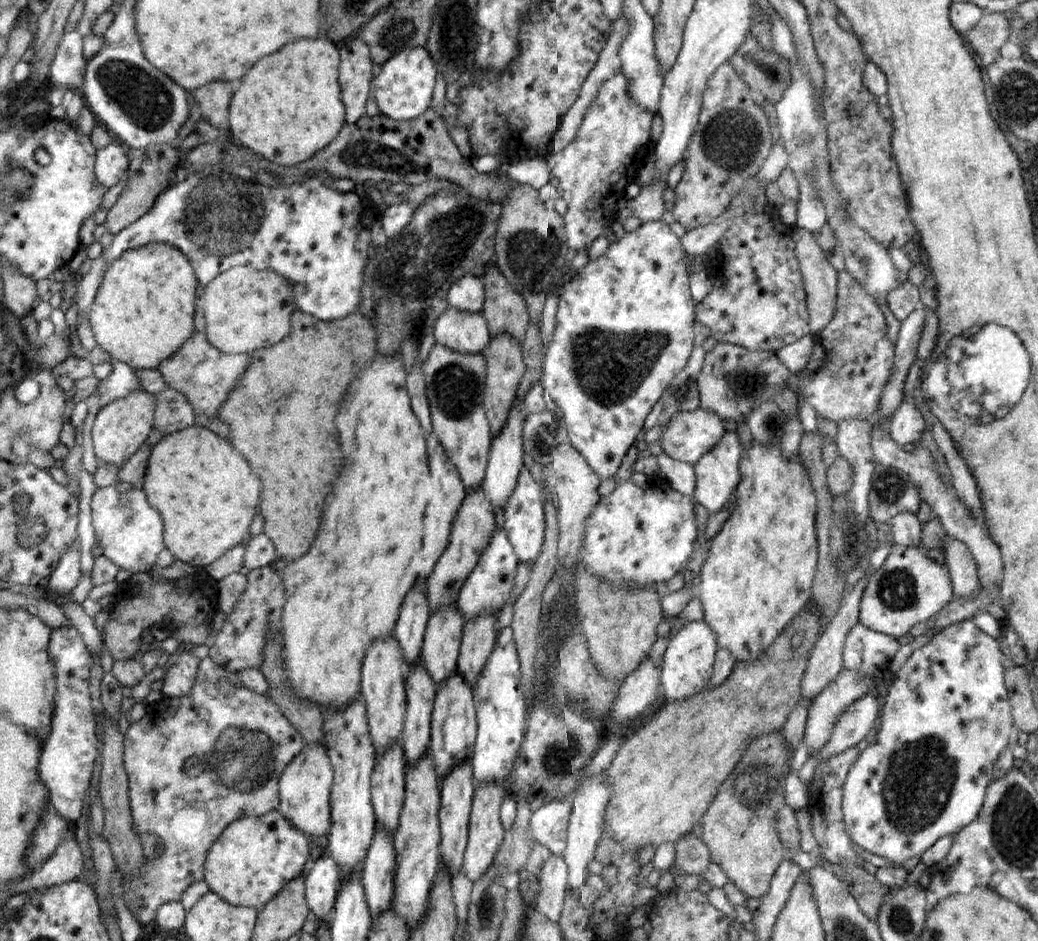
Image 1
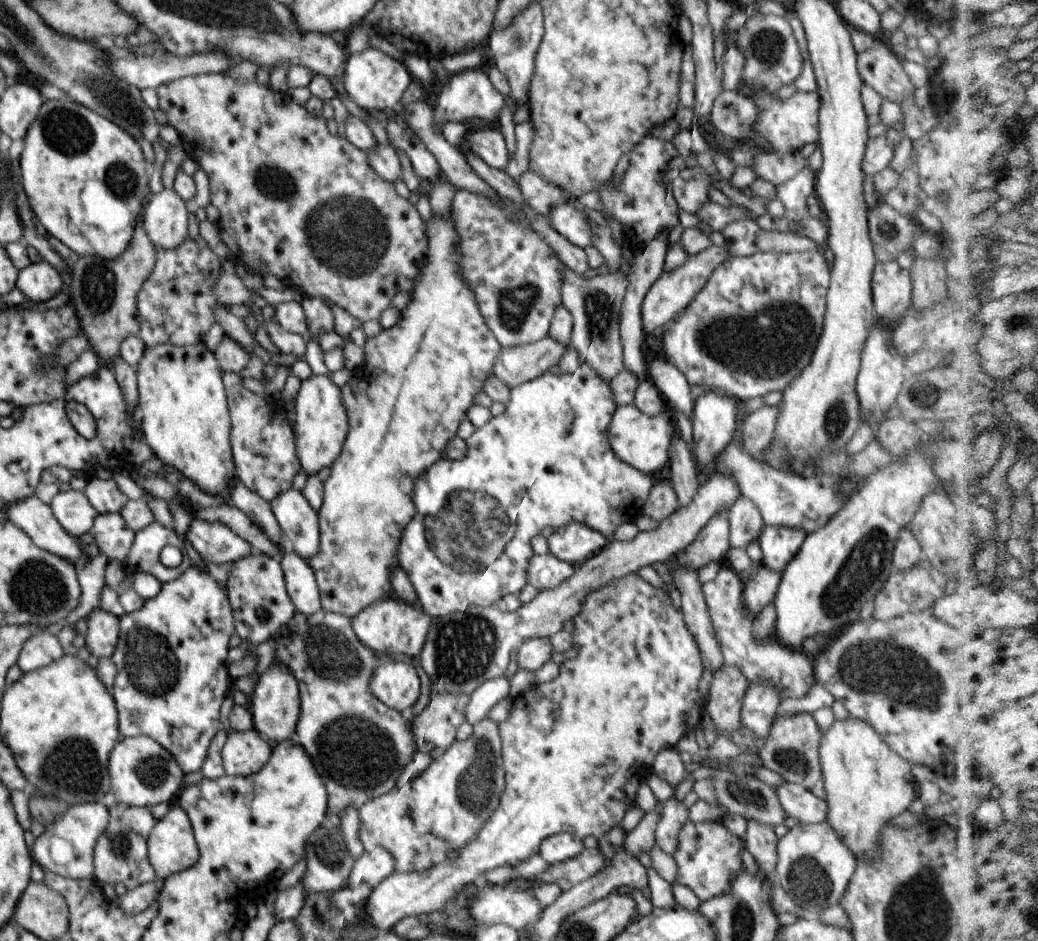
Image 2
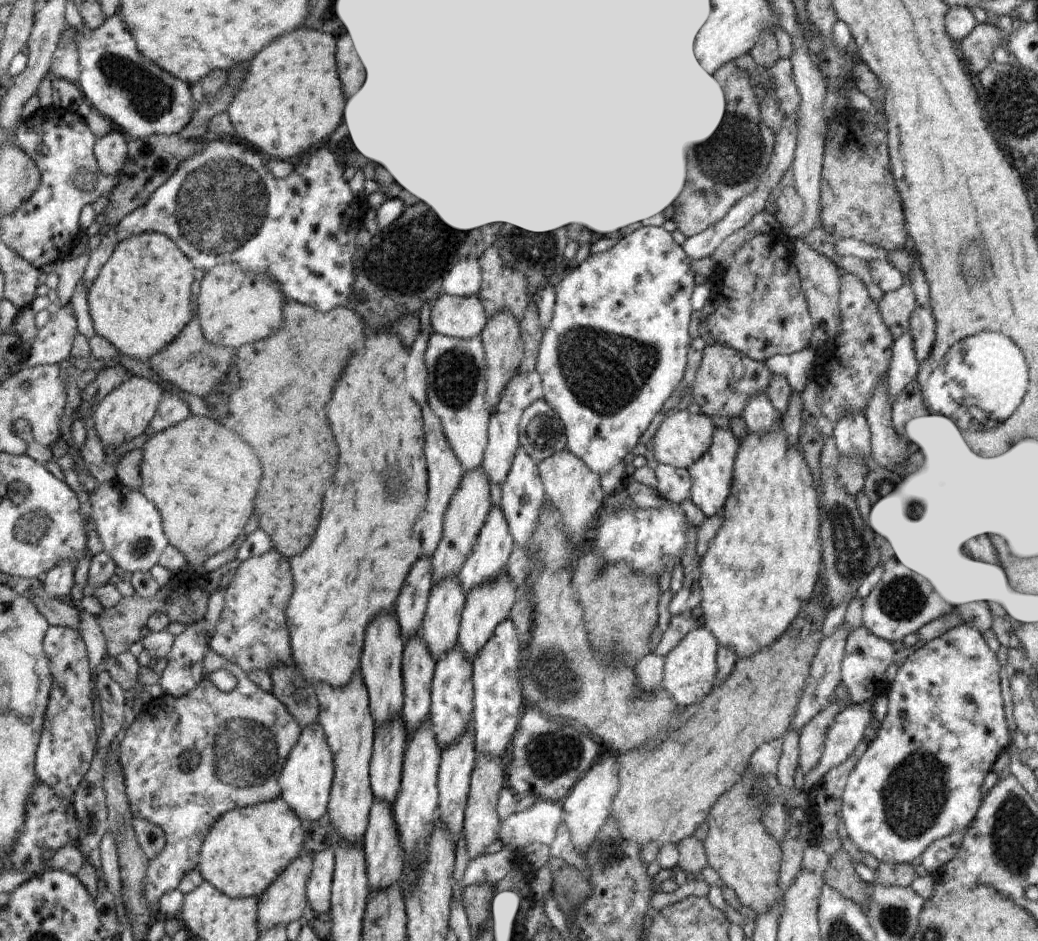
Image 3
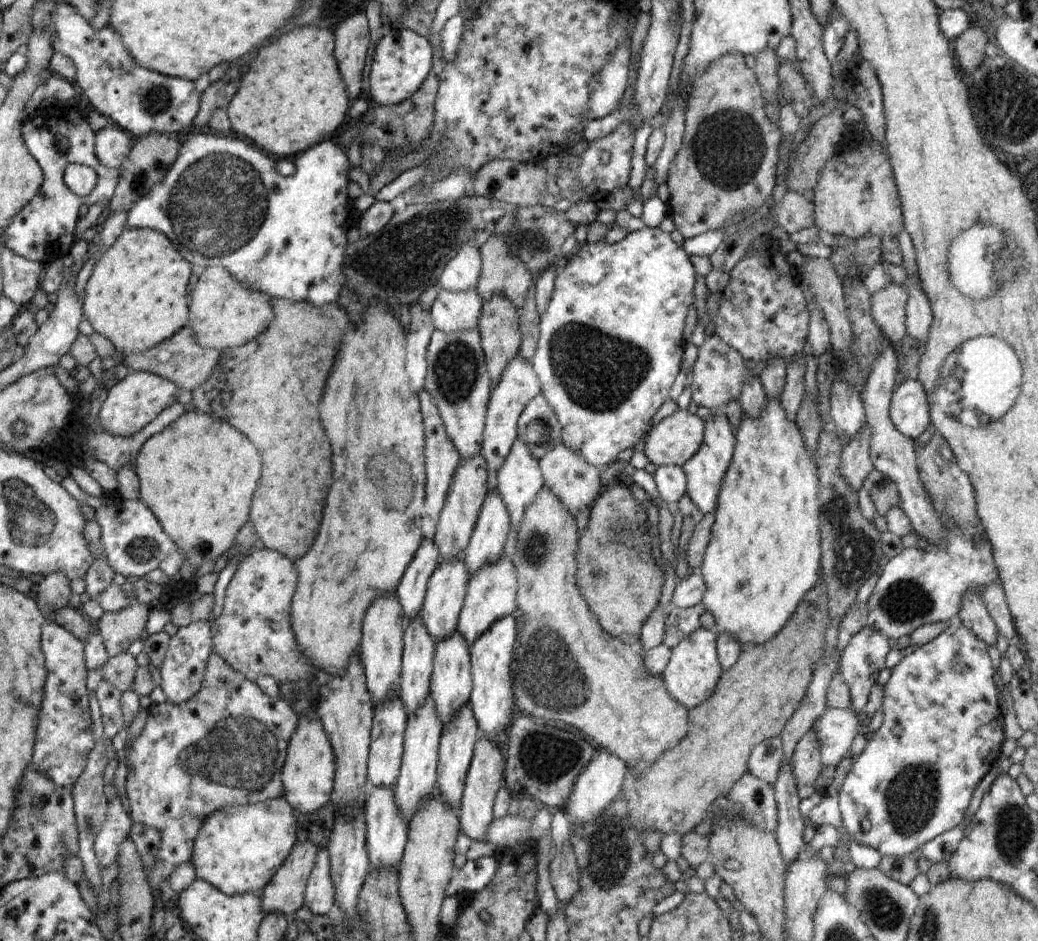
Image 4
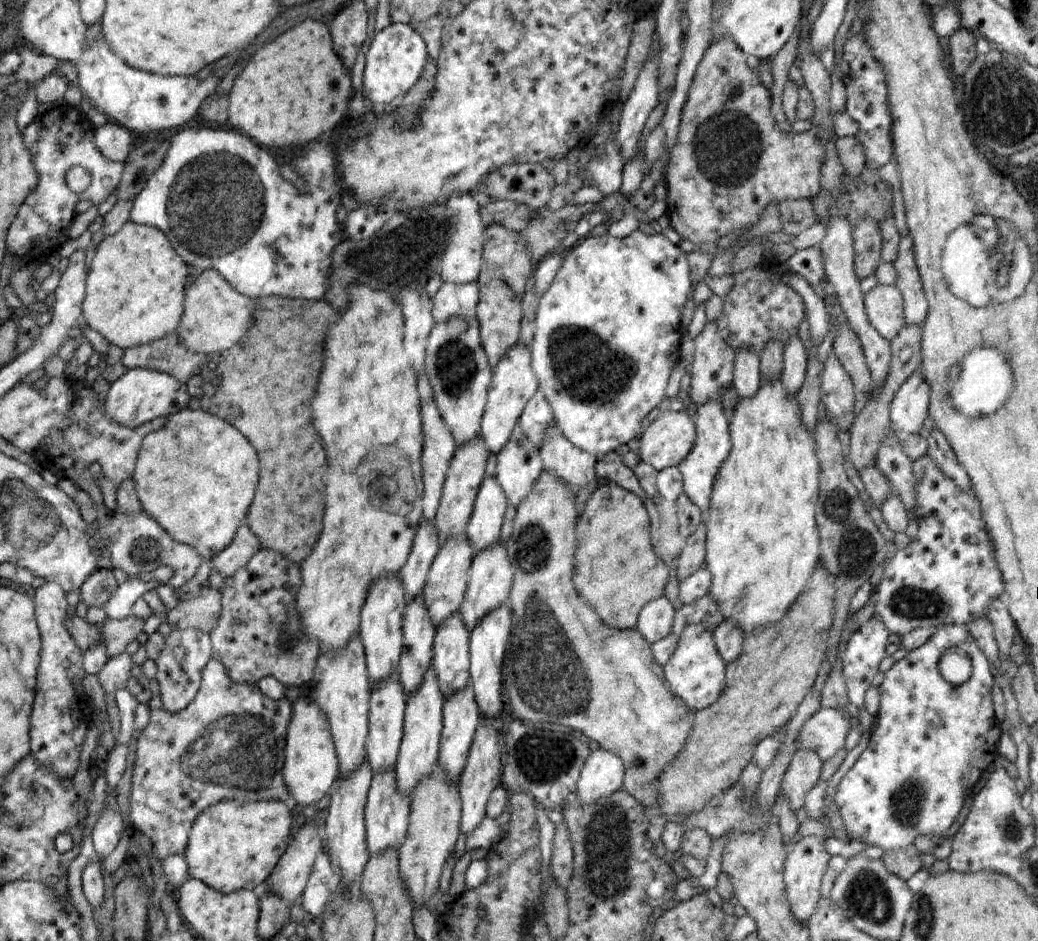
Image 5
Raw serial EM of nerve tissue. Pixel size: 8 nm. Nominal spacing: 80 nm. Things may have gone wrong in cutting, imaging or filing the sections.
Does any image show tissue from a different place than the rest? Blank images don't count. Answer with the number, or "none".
2

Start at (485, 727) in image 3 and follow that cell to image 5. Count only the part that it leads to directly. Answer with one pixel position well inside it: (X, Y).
(490, 638)

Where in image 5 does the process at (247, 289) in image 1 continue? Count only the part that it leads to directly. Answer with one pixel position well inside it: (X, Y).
(216, 317)

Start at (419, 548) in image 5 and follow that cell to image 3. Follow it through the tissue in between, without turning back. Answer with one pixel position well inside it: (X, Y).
(411, 607)

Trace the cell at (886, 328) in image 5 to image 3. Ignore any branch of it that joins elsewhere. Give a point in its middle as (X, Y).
(897, 307)

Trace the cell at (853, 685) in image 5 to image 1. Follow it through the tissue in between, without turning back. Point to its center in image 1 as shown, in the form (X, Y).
(868, 654)

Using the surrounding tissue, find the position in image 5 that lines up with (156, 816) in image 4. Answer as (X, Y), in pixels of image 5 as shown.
(156, 816)

